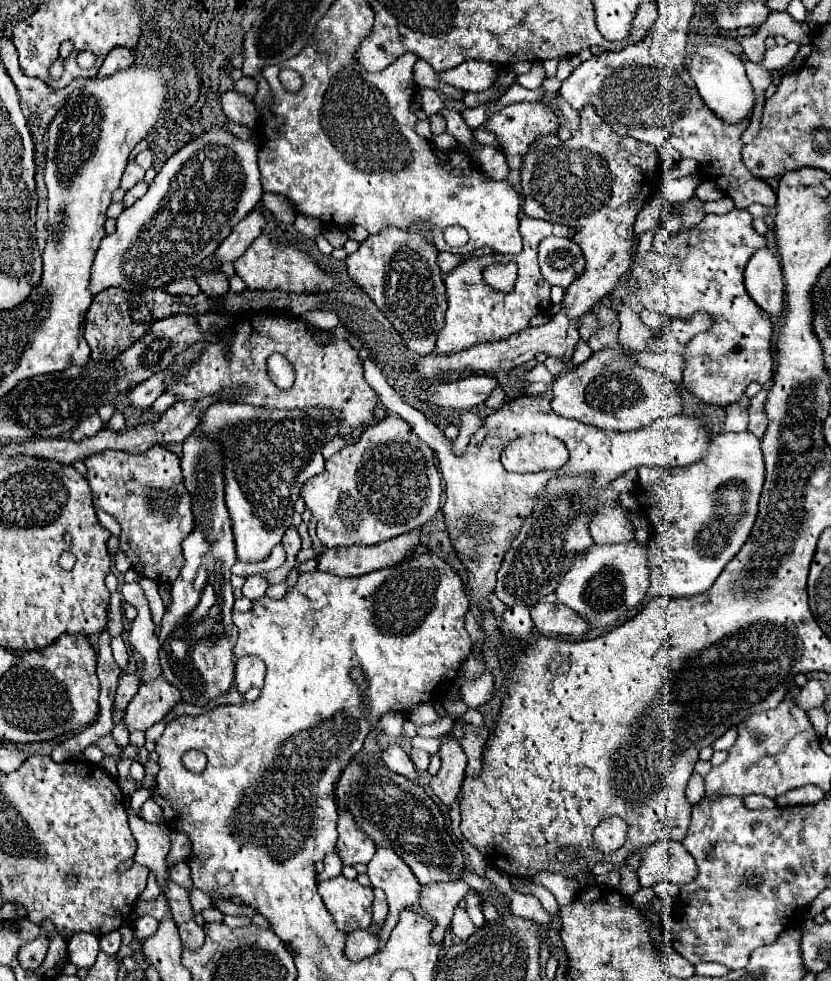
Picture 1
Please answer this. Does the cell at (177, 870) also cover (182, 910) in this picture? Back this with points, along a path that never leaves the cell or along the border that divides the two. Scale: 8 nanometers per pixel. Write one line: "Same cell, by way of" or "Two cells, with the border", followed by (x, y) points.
Two cells, with the border (168, 879), (176, 883), (176, 885), (183, 886), (183, 888), (189, 893)

